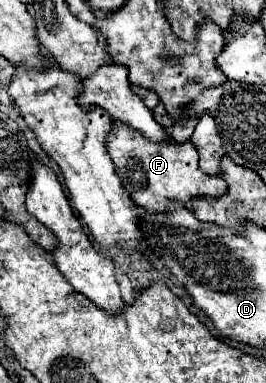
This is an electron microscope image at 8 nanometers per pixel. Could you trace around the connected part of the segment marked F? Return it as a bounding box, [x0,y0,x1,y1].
[105,121,227,211]

